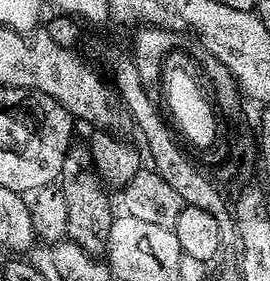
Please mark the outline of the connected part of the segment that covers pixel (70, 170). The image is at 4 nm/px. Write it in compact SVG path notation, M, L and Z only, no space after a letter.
M71 144L70 149L66 152L64 167L60 174L60 188L64 195L64 203L68 207L66 237L72 243L80 246L90 257L105 258L108 235L112 232L116 210L110 206L110 197L106 194L107 186L101 175L97 173L89 144Z

